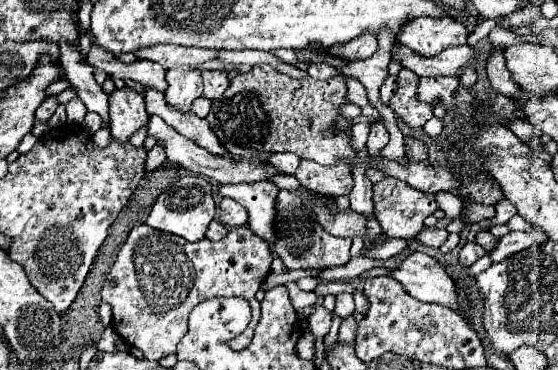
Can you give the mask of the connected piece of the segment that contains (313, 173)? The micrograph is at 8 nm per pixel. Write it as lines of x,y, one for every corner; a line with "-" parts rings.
301,160
295,178
313,192
323,196
347,196
353,188
351,166
347,162
335,162
335,166
319,166
317,162

